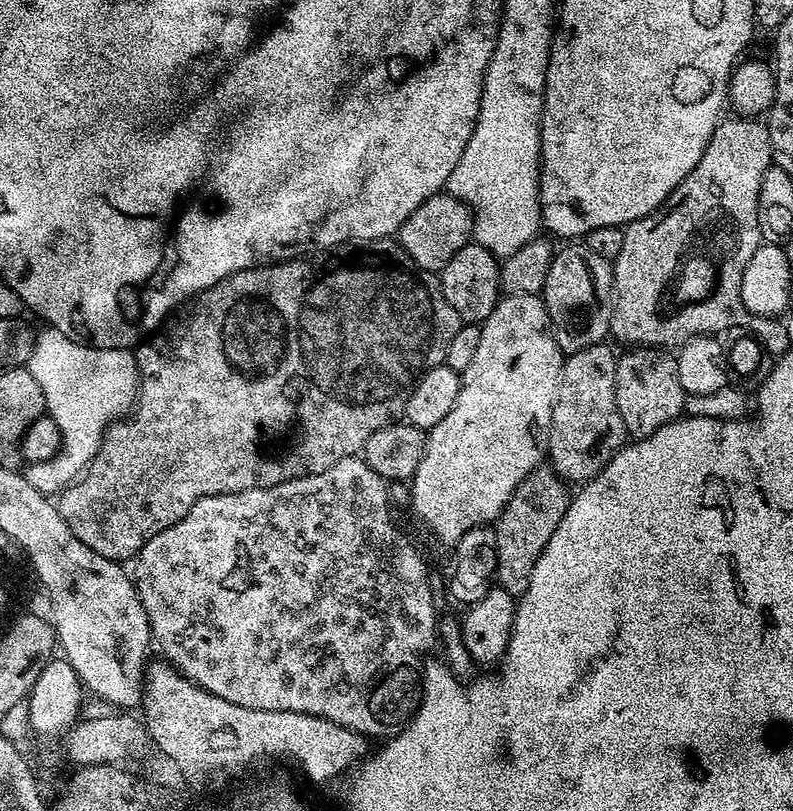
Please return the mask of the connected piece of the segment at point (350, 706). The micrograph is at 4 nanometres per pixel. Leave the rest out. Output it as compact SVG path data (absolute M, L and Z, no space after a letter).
M357 454L350 458L342 458L342 462L334 462L334 466L330 466L330 470L322 470L322 474L310 474L297 480L287 480L269 488L255 488L254 490L235 492L234 494L202 497L190 510L190 514L186 514L186 518L182 518L174 526L162 530L162 534L154 534L154 538L150 538L150 542L146 542L146 546L142 546L142 550L134 557L134 565L136 564L136 572L134 571L136 592L140 595L140 601L146 610L148 625L152 627L152 639L157 645L160 643L160 648L164 651L163 659L171 664L173 668L177 668L187 680L194 682L202 690L213 692L218 698L226 698L226 702L234 702L234 706L250 706L250 710L282 710L283 712L301 712L311 716L321 716L324 720L334 722L338 726L346 726L350 730L363 734L365 737L373 738L372 736L374 736L374 738L382 738L383 728L380 727L380 724L377 724L377 720L369 715L368 707L364 704L364 699L366 699L369 689L372 688L373 681L376 681L380 671L398 671L399 668L415 665L415 660L418 659L417 661L419 661L425 655L423 652L432 643L435 645L438 640L436 600L432 597L432 584L428 581L428 568L424 565L424 560L420 557L419 550L408 541L407 534L396 525L396 520L392 517L392 504L388 501L388 488L390 488L389 481L382 479L364 461L363 455Z

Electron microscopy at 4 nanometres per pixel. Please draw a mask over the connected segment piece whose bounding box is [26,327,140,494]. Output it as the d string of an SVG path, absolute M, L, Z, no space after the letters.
M45 327L26 365L28 373L42 386L47 415L62 434L60 452L41 464L28 464L26 475L39 492L56 494L68 487L98 454L104 433L135 405L140 386L136 357L126 348L93 348L66 338L58 330Z

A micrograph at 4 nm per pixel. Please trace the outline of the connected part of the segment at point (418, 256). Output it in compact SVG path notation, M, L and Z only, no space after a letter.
M437 194L426 198L406 222L402 222L398 233L398 242L410 254L412 261L428 272L439 273L440 269L462 250L473 239L472 235L472 210L465 201L447 194Z

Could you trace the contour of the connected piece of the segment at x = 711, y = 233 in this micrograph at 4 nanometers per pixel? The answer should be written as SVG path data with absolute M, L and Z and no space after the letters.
M728 118L721 119L716 125L714 134L694 170L686 174L686 178L677 186L666 199L659 204L650 214L638 218L634 222L623 225L624 237L622 238L622 251L618 253L618 258L612 264L612 290L614 299L612 302L612 327L610 329L611 339L621 340L624 346L643 346L645 348L658 348L661 350L676 350L681 345L695 336L711 336L728 332L731 328L736 330L756 330L762 324L761 317L752 313L743 304L742 298L742 278L743 271L746 270L747 263L753 257L754 252L762 244L760 234L760 223L758 222L758 194L762 190L762 178L768 168L773 167L772 163L772 143L768 133L767 123L756 118Z

